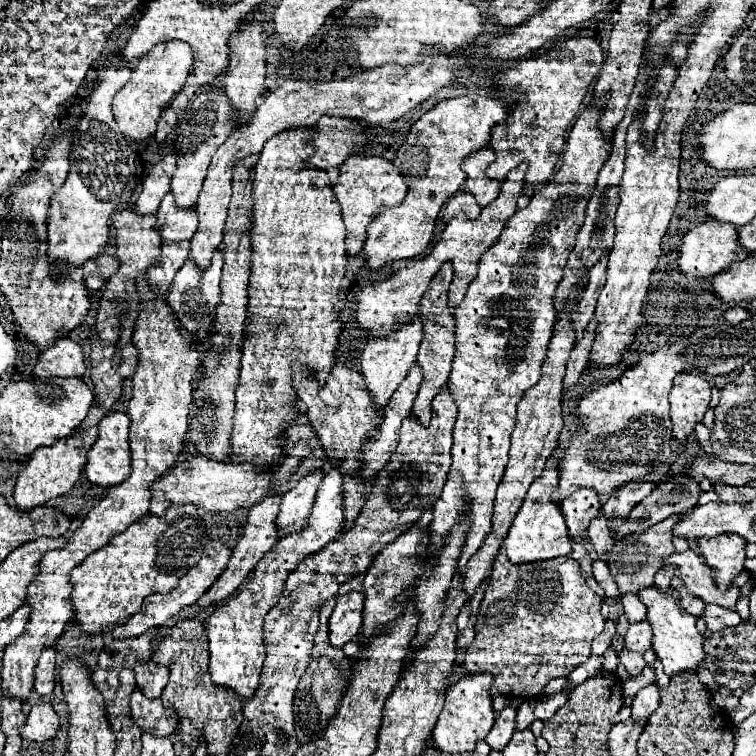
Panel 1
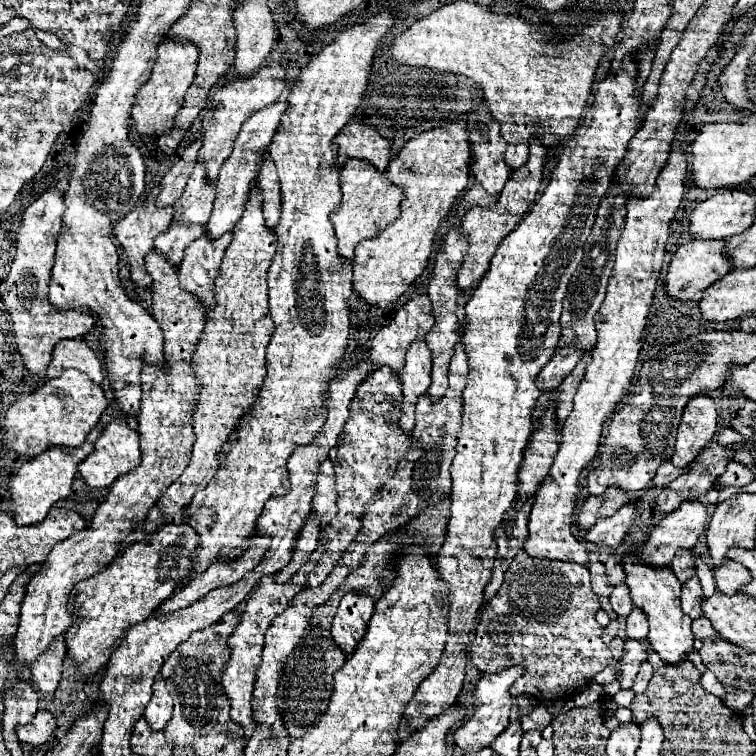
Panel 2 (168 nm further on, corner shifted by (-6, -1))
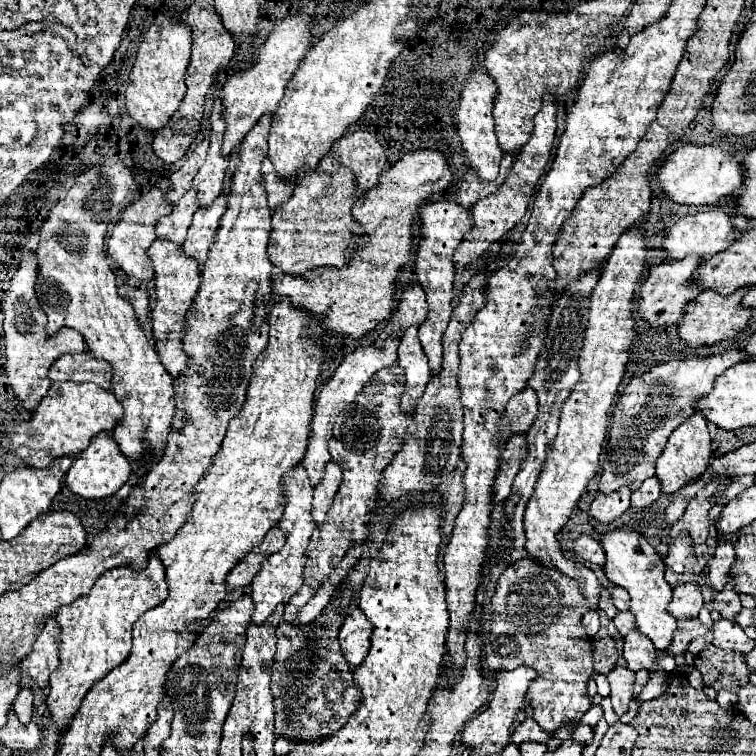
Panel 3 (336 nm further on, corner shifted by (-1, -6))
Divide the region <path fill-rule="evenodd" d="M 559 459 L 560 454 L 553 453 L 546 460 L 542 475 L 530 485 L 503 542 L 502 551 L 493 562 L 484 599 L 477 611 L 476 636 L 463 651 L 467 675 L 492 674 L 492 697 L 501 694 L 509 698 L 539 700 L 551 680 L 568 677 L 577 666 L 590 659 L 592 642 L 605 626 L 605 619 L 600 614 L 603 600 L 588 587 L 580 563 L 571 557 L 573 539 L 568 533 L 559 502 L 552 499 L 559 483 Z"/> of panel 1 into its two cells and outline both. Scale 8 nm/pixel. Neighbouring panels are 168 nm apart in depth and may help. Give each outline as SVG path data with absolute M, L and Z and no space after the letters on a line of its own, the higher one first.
M555 452L546 460L542 475L530 485L522 507L518 510L508 534L503 542L502 550L513 564L537 562L560 556L571 557L573 539L568 533L565 518L559 502L552 499L559 483L560 454Z
M502 550L493 562L487 584L484 599L477 611L474 626L476 636L463 651L463 666L467 675L492 674L492 697L501 694L509 698L537 701L543 696L543 690L551 680L568 677L577 666L590 659L592 642L605 626L605 619L600 614L603 600L588 587L585 576L581 573L580 563L573 557L560 556L513 564Z

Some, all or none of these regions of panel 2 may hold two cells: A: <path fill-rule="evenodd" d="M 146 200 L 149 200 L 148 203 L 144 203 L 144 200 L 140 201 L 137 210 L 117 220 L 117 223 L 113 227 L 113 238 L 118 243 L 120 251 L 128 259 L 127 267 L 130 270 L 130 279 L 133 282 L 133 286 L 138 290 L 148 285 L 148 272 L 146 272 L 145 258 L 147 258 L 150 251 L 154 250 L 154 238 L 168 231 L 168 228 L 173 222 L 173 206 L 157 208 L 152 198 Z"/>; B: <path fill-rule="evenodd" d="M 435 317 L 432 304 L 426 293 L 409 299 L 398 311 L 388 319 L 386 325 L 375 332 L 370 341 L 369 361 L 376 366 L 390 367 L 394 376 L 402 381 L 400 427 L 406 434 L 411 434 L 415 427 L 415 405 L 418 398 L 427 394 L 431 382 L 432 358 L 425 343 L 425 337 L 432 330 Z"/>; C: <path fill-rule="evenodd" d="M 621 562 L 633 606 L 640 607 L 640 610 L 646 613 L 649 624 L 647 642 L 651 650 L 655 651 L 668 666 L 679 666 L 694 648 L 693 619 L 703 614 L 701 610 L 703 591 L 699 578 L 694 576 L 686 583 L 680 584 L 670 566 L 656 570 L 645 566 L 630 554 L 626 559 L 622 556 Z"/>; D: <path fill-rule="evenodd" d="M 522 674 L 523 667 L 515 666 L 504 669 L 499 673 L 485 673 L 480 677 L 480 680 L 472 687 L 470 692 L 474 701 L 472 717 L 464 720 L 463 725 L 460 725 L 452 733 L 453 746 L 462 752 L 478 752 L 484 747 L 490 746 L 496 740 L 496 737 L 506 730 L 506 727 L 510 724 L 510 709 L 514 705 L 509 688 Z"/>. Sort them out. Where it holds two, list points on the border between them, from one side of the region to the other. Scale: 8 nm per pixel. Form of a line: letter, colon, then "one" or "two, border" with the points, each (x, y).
A: one
B: two, border (424, 339), (419, 338), (409, 346), (399, 377)
C: two, border (681, 584), (679, 594), (680, 608), (692, 620)
D: one

